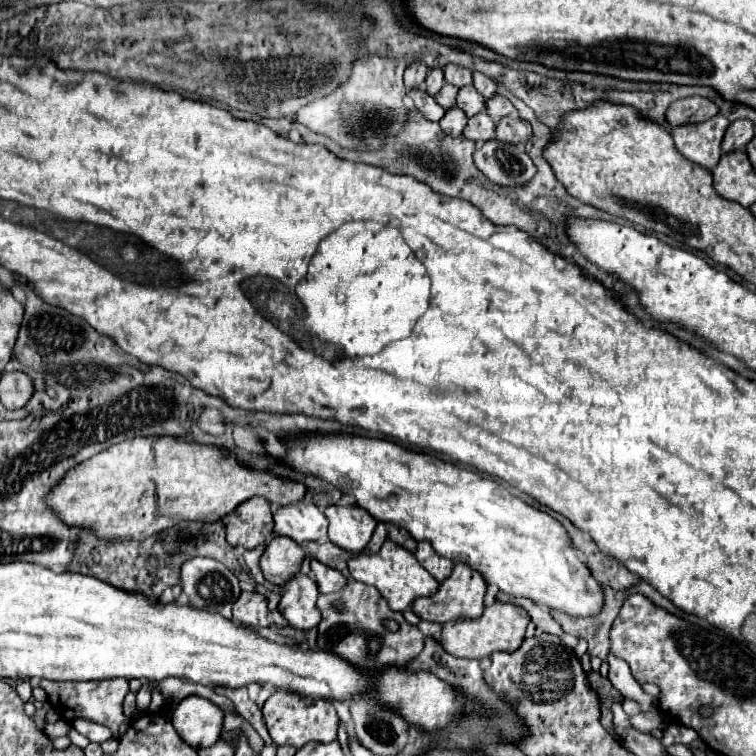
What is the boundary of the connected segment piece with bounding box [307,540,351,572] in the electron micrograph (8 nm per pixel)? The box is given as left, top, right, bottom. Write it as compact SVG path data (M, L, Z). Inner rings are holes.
M323 540L323 542L309 542L307 544L307 550L311 556L315 556L319 562L335 568L335 570L341 570L345 572L347 570L347 560L351 558L349 552L341 550L339 546L335 546L333 542L329 540Z

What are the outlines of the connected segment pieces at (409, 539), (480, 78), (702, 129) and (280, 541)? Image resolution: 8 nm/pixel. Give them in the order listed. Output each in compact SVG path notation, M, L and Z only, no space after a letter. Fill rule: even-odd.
M389 526L389 538L391 538L393 542L397 542L399 546L407 548L409 552L415 552L415 548L417 548L417 540L413 540L413 536L411 536L405 528Z
M473 72L473 86L475 86L477 92L483 94L487 100L489 100L491 96L495 96L495 92L497 92L495 80L491 80L489 76L485 76L485 74L481 74L481 72Z
M721 114L699 124L683 124L673 130L677 150L691 162L705 168L715 168L721 160L721 140L729 126L729 120Z
M275 536L261 556L261 572L271 584L283 586L299 572L303 558L305 552L297 542L285 536Z

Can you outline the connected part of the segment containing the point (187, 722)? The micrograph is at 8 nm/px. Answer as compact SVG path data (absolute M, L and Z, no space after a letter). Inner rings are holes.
M189 696L173 708L173 726L189 746L197 750L207 748L219 740L223 730L223 712L201 696Z

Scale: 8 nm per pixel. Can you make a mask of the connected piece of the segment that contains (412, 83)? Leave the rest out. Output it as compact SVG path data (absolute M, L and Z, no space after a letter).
M413 62L413 64L405 70L405 86L407 86L407 90L419 88L419 86L425 82L427 70L429 70L429 68L427 68L423 62Z

